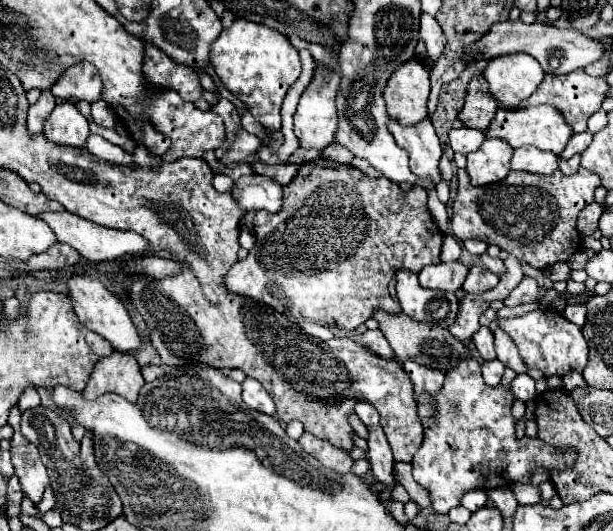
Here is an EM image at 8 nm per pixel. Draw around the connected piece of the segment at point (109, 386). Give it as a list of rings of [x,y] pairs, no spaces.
[[[113,352],[111,356],[99,360],[89,382],[95,384],[87,384],[83,392],[85,400],[95,400],[101,394],[113,392],[127,398],[129,402],[137,402],[139,390],[145,384],[137,360],[131,354],[123,352]]]

